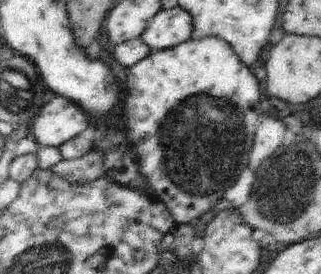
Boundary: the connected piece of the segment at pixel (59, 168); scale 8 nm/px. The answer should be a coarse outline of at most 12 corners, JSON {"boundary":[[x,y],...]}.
{"boundary":[[98,147],[51,170],[71,184],[89,184],[106,175]]}

